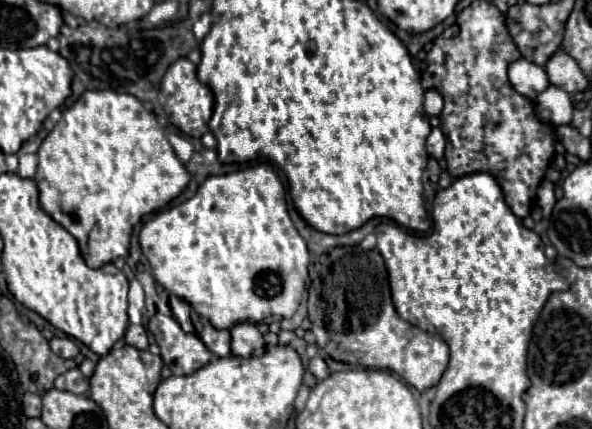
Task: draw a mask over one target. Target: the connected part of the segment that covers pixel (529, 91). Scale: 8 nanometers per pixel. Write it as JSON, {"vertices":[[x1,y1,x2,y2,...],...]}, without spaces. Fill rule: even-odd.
{"vertices":[[524,58,512,62,508,66,508,78,514,90,518,90,522,96,534,100,542,90,546,90,548,78,542,66,534,66,532,62,526,62]]}

